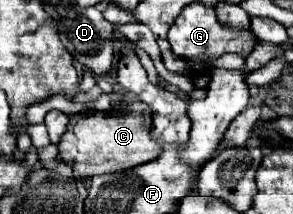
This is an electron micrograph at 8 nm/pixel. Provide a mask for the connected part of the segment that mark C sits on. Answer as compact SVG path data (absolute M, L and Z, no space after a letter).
M84 111L80 115L72 115L68 131L58 143L58 151L60 157L72 165L74 175L80 179L100 173L122 173L160 155L162 147L152 139L150 127L152 113L144 115L140 111Z

